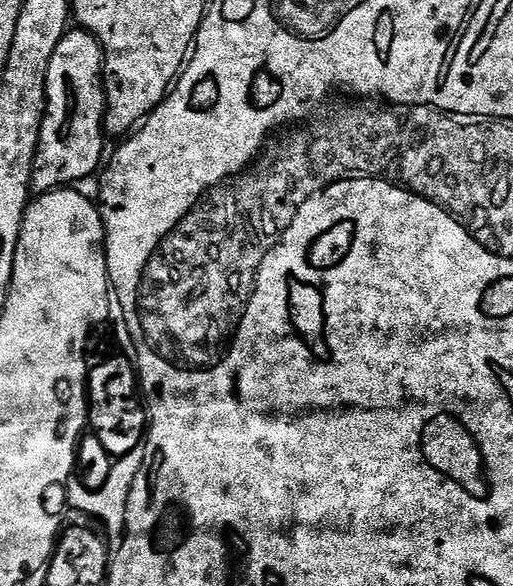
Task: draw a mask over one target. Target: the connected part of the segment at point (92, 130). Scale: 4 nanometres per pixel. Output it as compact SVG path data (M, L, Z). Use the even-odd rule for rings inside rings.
M71 29L56 44L52 60L48 64L46 81L46 115L42 121L42 131L38 141L38 155L34 157L34 171L30 177L30 189L35 195L51 194L54 190L82 184L89 174L94 174L103 165L102 138L104 139L104 119L106 117L106 87L104 85L104 55L102 46L89 30Z

